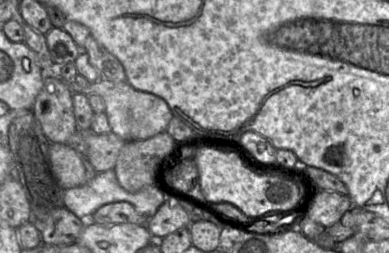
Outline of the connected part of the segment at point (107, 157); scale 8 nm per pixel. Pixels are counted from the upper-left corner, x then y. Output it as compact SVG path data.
M92 131L86 135L85 159L97 173L114 169L117 157L125 142L113 132L96 134Z

